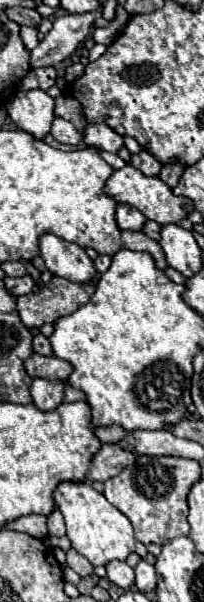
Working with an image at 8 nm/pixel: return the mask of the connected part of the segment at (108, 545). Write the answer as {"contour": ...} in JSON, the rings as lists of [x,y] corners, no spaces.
{"contour":[[[61,482],[55,488],[53,498],[65,518],[67,538],[71,540],[71,546],[93,566],[105,566],[111,560],[125,560],[131,552],[135,552],[135,536],[129,518],[121,514],[113,504],[109,504],[103,494],[93,490],[91,484]]]}

